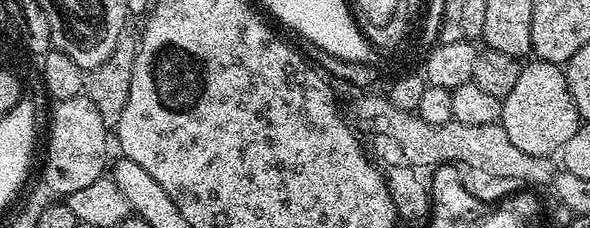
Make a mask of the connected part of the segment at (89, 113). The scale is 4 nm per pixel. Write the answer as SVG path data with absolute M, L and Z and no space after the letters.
M85 95L74 97L73 99L65 99L64 101L54 102L53 108L49 113L49 124L51 123L51 130L47 133L47 158L43 161L43 181L55 193L63 193L63 195L70 195L73 191L81 191L81 187L89 187L89 183L97 183L99 177L104 176L107 165L107 133L109 137L108 122L101 119L101 111L97 111L97 107L93 107L93 103Z

